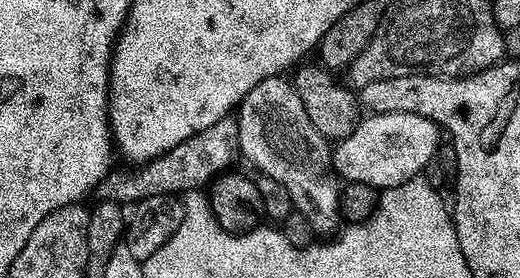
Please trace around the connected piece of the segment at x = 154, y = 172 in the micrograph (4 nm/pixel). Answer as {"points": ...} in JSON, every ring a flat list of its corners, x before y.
{"points":[[235,119,219,120,214,122,214,126,186,138,186,142,178,142,178,146,166,150,166,154,158,158,145,160,139,166,128,166,132,168,113,167,96,185,95,199,109,200,121,206,135,206,140,201,155,196,195,193,203,189,217,174,233,167,232,159,237,159,239,146]]}

